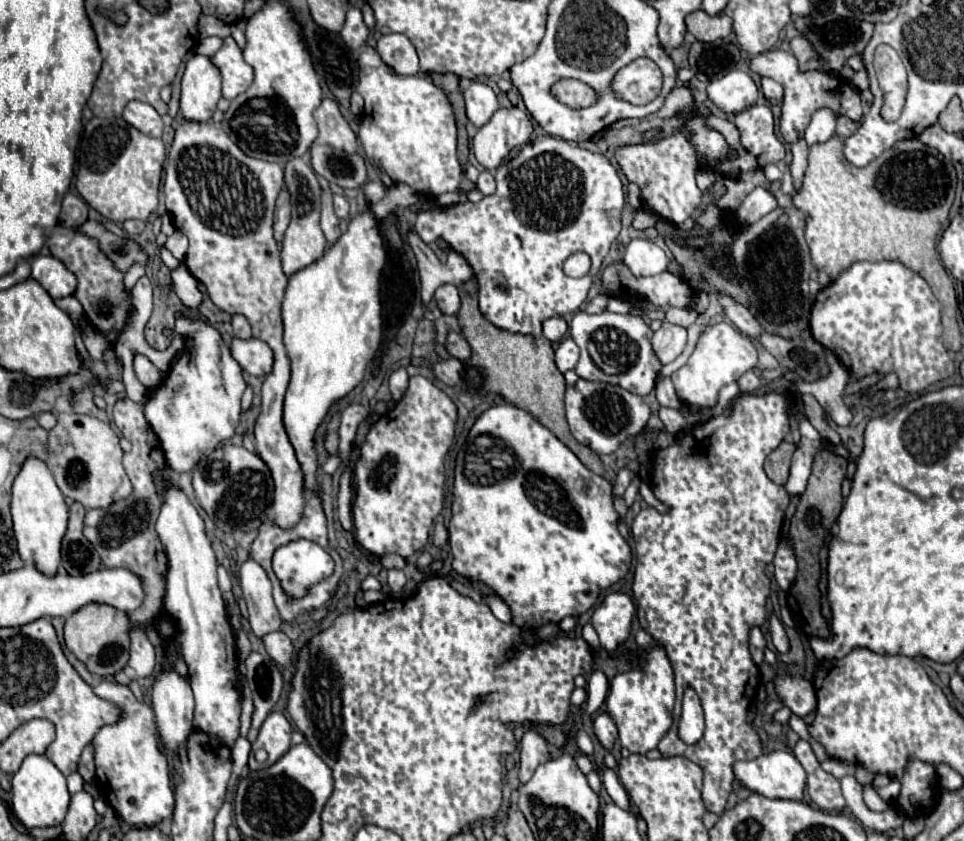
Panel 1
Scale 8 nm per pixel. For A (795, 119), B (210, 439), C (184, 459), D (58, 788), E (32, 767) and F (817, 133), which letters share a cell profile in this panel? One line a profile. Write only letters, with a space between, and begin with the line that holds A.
A
B C
D E
F

